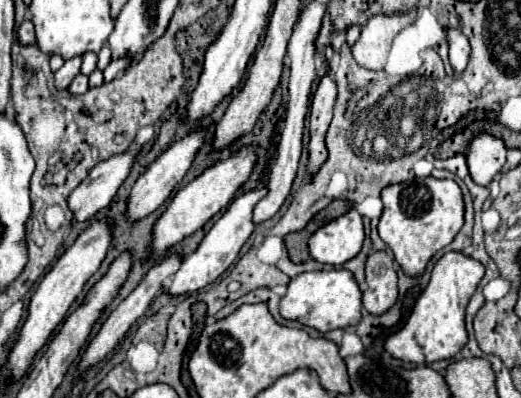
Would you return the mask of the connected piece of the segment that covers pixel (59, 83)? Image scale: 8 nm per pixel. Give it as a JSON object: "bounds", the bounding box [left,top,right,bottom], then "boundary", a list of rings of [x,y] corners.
{"bounds":[55,56,81,88],"boundary":[[[75,56],[71,60],[67,60],[57,72],[55,72],[55,86],[57,88],[67,88],[71,84],[71,80],[79,74],[81,68],[81,56]]]}

